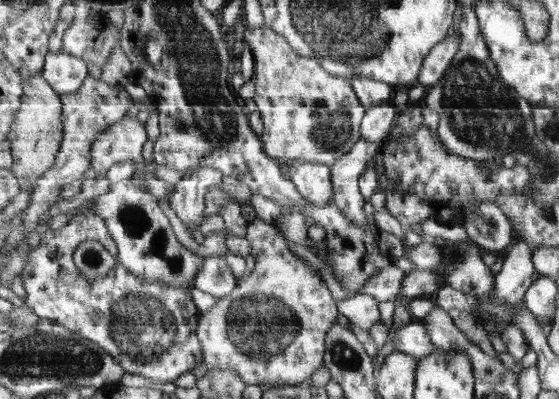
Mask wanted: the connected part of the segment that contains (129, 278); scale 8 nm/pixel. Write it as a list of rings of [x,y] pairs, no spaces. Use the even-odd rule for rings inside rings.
[[[89,206],[81,208],[77,216],[71,218],[67,226],[47,231],[43,234],[39,247],[35,248],[28,257],[23,275],[27,297],[25,301],[42,321],[51,321],[77,332],[85,339],[97,342],[110,355],[119,361],[127,374],[142,376],[153,382],[173,383],[183,373],[192,373],[200,362],[203,362],[201,341],[197,339],[197,323],[201,312],[191,299],[190,290],[195,287],[195,280],[189,289],[175,288],[165,282],[147,280],[135,276],[126,266],[118,263],[107,273],[107,276],[93,280],[87,278],[74,261],[75,251],[79,245],[87,241],[101,243],[113,257],[118,258],[118,246],[109,232],[107,222],[92,211]]]

